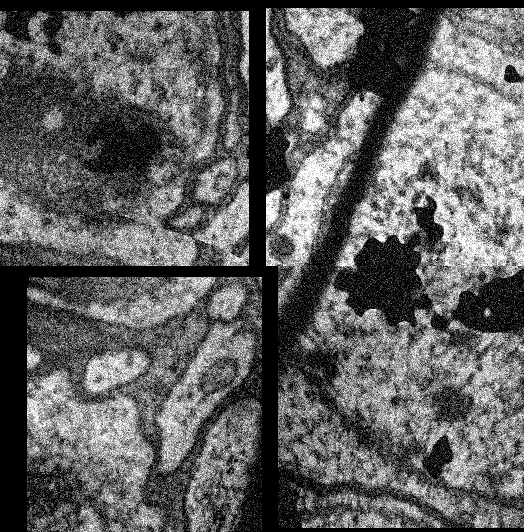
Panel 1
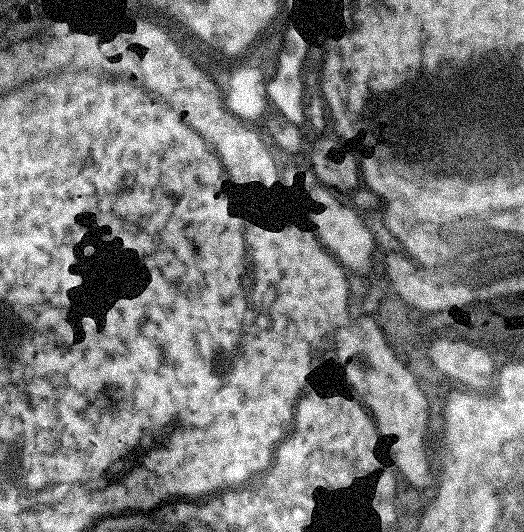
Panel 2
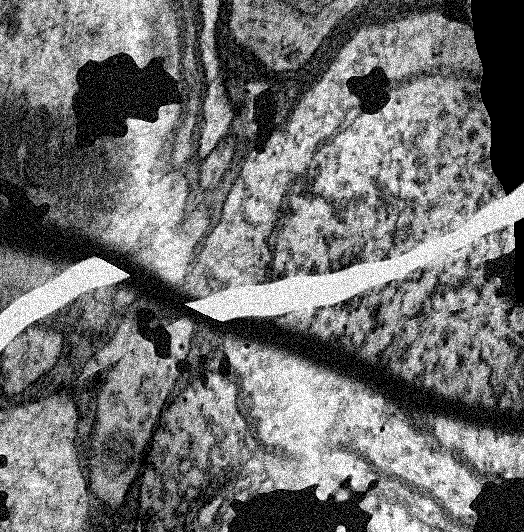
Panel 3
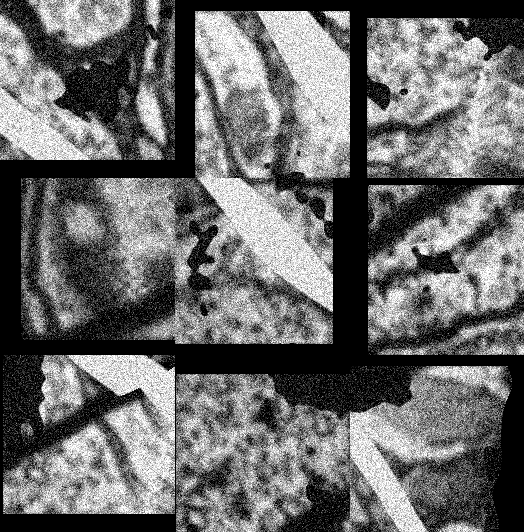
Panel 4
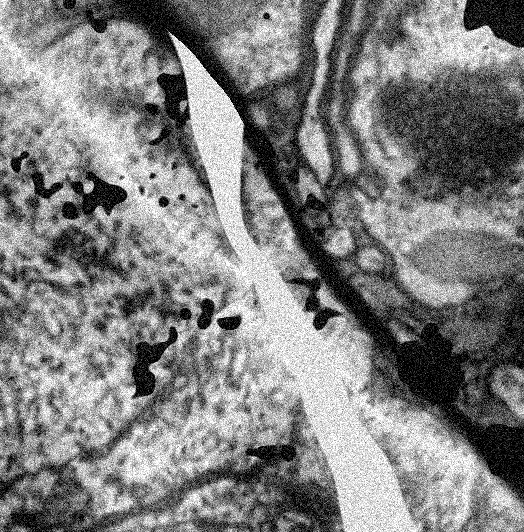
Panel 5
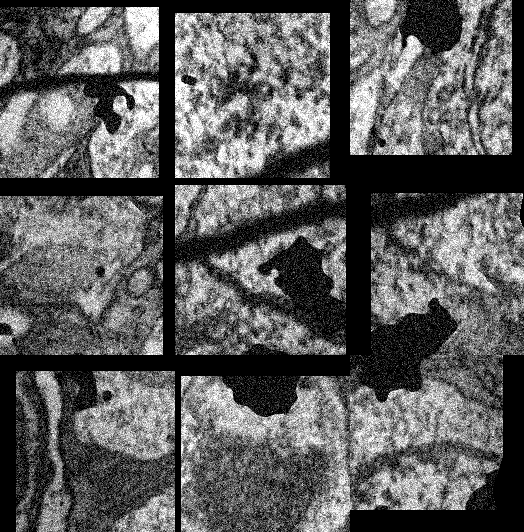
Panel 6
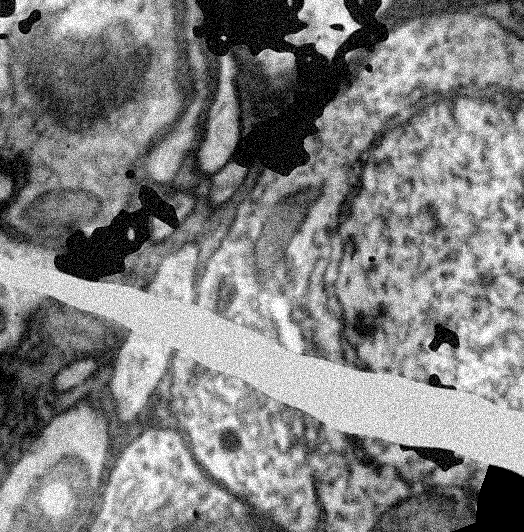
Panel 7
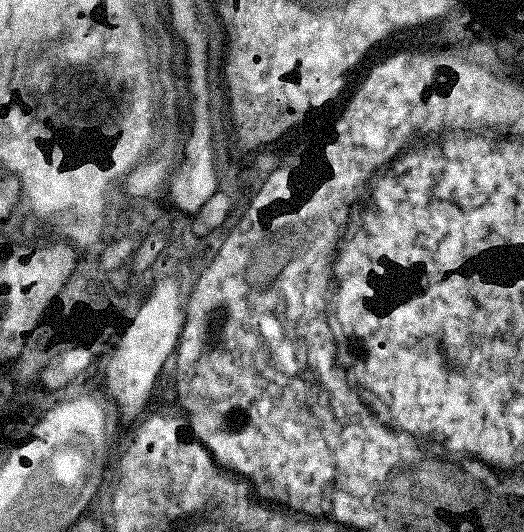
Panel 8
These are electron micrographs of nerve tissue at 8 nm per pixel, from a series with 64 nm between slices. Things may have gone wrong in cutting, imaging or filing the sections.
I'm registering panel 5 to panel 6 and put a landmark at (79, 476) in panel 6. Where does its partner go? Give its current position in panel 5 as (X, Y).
(298, 117)

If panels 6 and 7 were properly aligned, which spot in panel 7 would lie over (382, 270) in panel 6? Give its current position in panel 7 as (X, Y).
(341, 484)

